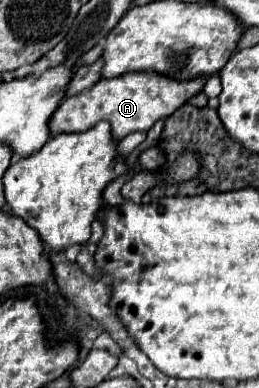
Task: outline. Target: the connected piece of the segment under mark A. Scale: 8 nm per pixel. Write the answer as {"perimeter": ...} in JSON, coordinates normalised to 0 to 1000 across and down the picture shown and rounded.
{"perimeter":[[[494,188],[471,198],[432,198],[378,209],[332,240],[239,255],[232,276],[185,312],[193,343],[301,343],[363,327],[409,307],[432,327],[432,353],[448,363],[479,358],[517,338],[571,338],[618,302],[664,296],[695,271],[710,271],[741,245],[772,240],[788,224],[780,209],[656,209],[649,198],[610,198],[610,188]]]}

